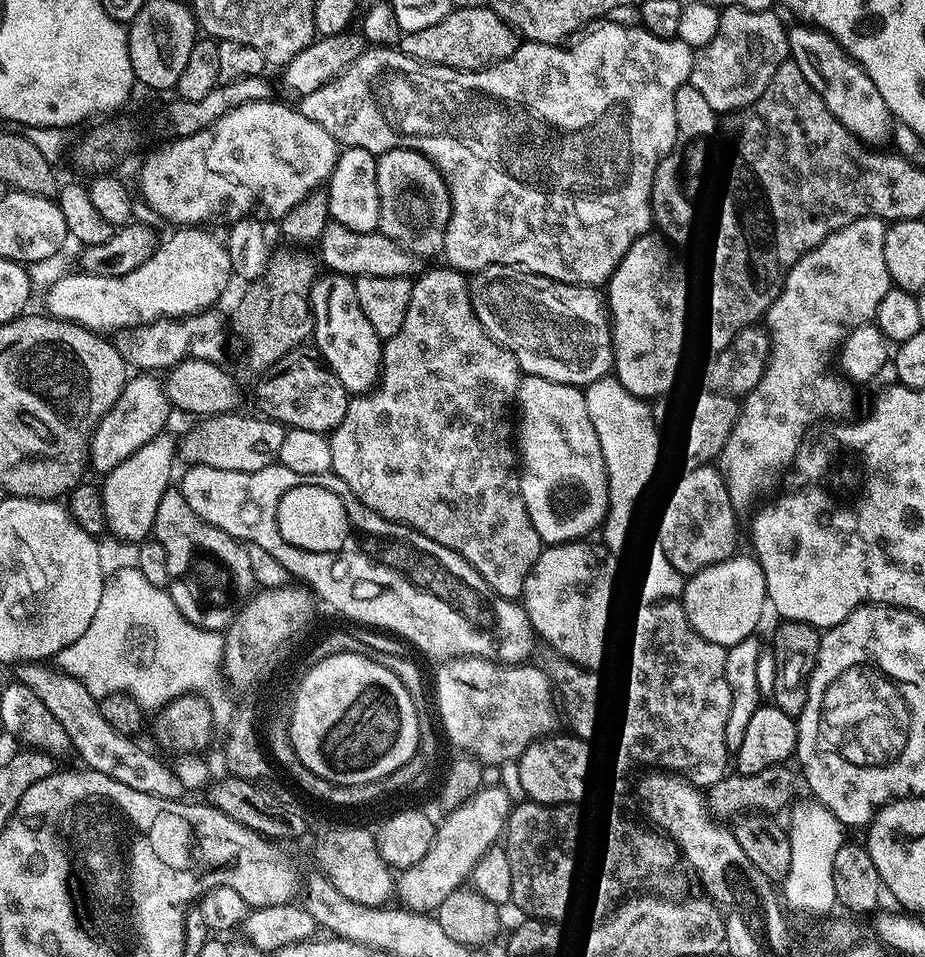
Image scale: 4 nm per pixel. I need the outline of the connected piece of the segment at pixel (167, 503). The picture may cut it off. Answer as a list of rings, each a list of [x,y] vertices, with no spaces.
[[[169,486],[162,494],[162,502],[158,502],[158,514],[154,514],[152,536],[164,551],[168,548],[212,548],[212,550],[216,550],[220,556],[224,556],[228,560],[228,564],[232,566],[232,570],[236,574],[236,582],[240,586],[238,598],[244,604],[252,599],[257,582],[254,578],[254,570],[250,570],[247,547],[236,537],[226,534],[214,525],[207,524],[202,518],[198,518],[198,514],[194,514],[194,510],[190,510],[190,506],[186,506],[186,498],[180,492],[179,487]]]

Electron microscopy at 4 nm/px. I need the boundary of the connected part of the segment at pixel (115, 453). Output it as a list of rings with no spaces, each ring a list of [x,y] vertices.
[[[136,374],[129,379],[122,394],[118,394],[118,402],[114,402],[112,409],[96,423],[96,428],[92,431],[87,459],[91,467],[93,464],[100,474],[114,470],[114,466],[126,462],[126,458],[130,458],[134,450],[146,446],[146,442],[165,431],[164,423],[168,420],[168,412],[170,413],[169,402],[161,387],[146,376],[149,375]]]

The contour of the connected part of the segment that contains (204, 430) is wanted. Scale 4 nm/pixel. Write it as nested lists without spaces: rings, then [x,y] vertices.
[[[219,414],[209,420],[201,421],[197,428],[192,428],[179,441],[178,452],[188,459],[189,465],[205,464],[214,466],[214,470],[231,472],[257,472],[266,466],[277,463],[282,450],[282,438],[285,425],[276,420],[266,420],[259,415],[230,416]]]

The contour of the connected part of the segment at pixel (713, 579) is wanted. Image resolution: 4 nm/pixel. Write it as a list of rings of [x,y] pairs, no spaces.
[[[733,557],[730,566],[707,569],[702,577],[687,579],[680,595],[683,608],[690,615],[692,625],[707,641],[726,649],[746,641],[752,636],[774,631],[779,627],[777,607],[770,598],[766,574],[755,557]]]

